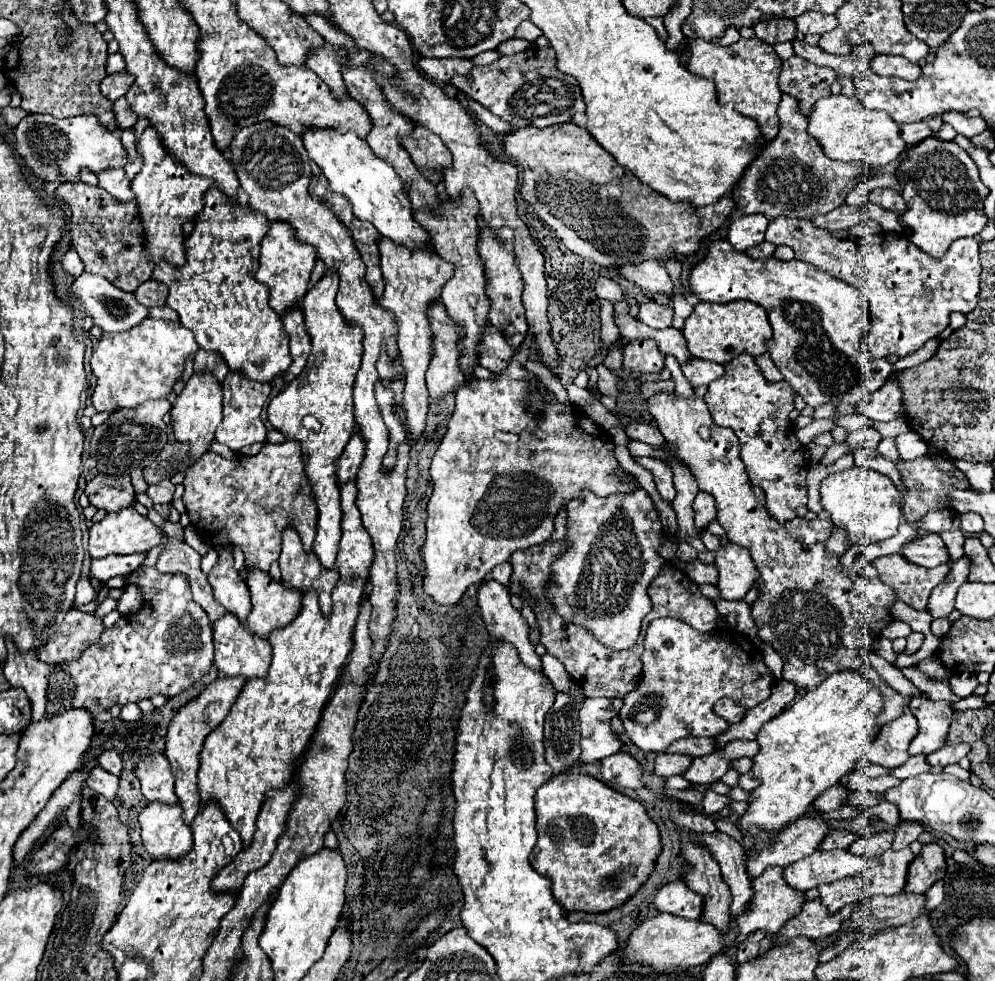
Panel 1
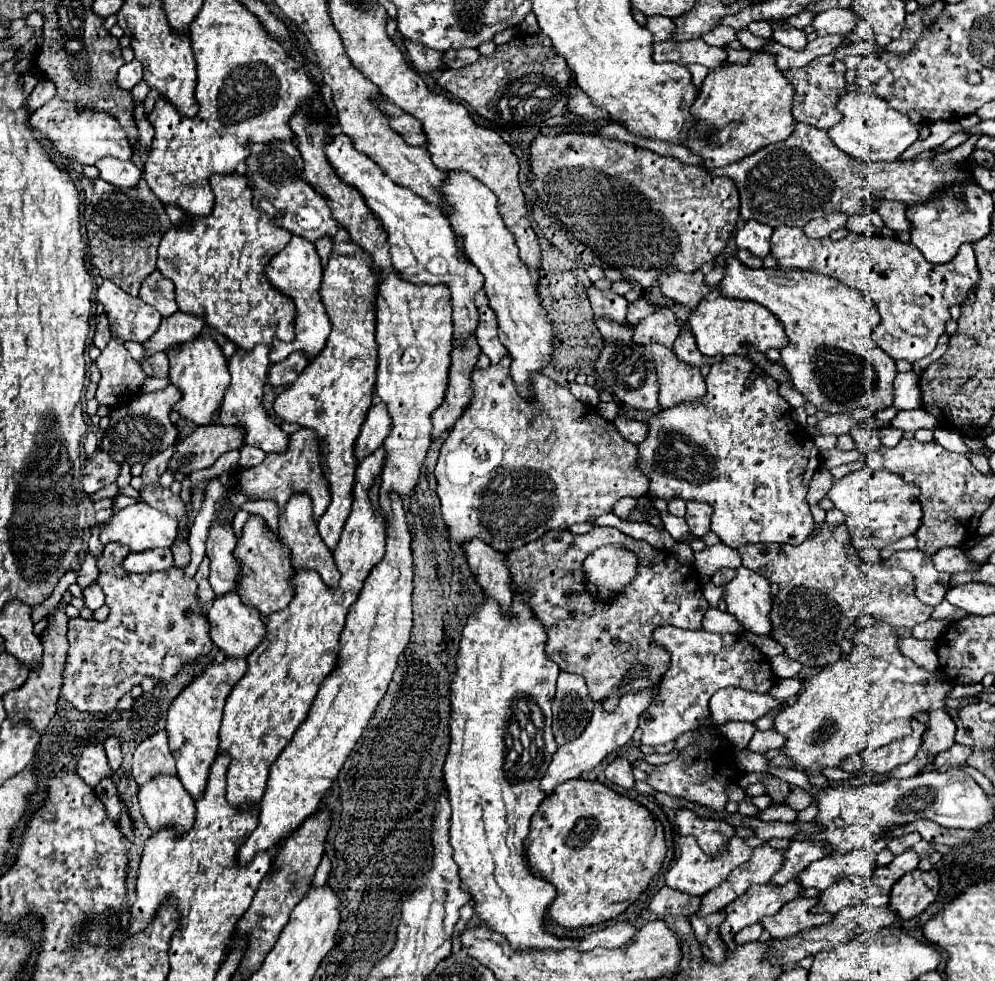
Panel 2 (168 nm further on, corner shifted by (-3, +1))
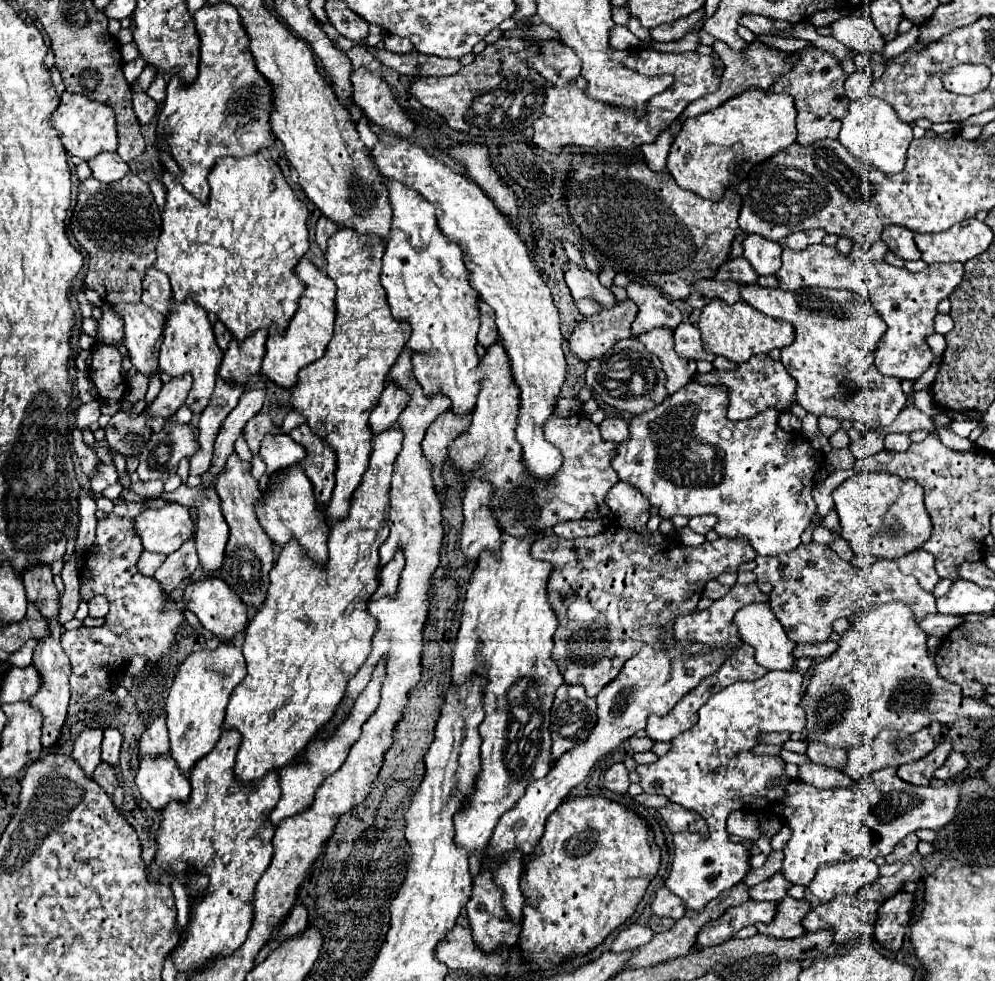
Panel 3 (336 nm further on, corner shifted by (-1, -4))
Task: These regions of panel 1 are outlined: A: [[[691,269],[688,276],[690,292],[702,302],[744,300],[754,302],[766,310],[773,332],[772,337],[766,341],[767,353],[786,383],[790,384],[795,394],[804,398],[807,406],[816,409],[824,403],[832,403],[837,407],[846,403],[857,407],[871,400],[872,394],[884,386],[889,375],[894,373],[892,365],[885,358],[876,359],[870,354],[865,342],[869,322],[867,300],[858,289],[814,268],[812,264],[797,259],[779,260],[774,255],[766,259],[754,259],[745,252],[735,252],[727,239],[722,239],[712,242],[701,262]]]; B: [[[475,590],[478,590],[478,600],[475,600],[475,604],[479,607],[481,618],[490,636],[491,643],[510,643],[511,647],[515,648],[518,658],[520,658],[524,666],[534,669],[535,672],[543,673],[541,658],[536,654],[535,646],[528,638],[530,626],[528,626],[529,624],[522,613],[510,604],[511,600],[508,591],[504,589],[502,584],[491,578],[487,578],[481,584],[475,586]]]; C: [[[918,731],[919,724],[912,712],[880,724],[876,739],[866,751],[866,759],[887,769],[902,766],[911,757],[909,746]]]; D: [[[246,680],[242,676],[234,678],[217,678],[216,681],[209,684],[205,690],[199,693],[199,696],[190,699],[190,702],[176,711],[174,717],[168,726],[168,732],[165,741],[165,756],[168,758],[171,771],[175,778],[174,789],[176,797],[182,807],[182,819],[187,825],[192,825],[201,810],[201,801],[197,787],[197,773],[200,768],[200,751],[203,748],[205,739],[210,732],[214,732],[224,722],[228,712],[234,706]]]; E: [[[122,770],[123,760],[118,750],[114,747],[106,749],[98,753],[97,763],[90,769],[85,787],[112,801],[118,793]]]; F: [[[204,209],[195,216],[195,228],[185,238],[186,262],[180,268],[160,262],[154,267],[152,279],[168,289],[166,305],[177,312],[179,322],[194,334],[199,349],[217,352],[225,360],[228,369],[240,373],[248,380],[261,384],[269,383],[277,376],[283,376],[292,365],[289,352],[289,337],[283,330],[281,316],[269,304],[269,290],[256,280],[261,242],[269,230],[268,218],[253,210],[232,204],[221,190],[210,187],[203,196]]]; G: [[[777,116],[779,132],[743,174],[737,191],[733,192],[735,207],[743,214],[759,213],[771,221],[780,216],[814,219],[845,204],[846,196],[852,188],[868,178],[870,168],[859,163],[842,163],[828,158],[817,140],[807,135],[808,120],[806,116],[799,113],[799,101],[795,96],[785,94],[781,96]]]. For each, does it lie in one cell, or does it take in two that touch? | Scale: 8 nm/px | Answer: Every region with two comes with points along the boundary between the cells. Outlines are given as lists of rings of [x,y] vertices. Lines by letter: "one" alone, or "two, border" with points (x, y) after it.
A: one
B: one
C: one
D: one
E: two, border (97, 762), (107, 770), (118, 776)
F: one
G: one

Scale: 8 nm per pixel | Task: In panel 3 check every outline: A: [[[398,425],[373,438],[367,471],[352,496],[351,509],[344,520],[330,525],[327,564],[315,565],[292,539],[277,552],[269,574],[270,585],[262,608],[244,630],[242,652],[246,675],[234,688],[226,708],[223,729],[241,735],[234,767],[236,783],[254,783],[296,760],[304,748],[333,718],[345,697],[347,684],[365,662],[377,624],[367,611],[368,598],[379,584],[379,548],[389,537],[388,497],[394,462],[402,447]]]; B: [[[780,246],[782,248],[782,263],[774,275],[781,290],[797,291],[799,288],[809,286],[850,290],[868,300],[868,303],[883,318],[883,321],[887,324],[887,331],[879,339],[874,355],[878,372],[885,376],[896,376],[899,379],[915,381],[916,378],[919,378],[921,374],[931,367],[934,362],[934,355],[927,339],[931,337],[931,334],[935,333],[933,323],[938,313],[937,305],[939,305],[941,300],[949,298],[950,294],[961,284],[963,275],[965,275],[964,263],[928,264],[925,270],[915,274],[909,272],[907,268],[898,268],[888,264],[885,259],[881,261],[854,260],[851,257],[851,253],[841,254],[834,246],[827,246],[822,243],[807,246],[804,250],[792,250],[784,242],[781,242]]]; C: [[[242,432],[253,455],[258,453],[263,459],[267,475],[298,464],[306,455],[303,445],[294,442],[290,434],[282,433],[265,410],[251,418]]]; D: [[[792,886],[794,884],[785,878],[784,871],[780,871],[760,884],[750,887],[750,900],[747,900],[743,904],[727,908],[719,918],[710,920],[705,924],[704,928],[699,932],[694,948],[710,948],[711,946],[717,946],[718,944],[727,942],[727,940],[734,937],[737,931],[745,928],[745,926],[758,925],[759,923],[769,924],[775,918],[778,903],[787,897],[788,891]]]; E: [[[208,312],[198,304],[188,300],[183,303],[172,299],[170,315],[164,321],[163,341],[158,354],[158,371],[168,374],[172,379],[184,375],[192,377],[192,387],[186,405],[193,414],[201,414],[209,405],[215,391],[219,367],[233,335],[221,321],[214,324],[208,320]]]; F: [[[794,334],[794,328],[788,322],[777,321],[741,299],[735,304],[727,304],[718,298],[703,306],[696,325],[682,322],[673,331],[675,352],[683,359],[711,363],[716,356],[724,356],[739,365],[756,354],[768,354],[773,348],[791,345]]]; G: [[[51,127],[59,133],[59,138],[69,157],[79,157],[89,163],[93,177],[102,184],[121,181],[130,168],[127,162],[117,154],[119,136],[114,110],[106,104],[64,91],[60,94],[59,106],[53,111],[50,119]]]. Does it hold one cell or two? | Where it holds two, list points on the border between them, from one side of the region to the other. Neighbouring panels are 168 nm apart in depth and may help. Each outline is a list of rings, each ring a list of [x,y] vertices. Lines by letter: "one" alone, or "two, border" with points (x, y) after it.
A: one
B: one
C: two, border (281, 433), (267, 433), (259, 443), (258, 452)
D: two, border (750, 899), (768, 900), (777, 903)
E: two, border (212, 324), (212, 332), (216, 344), (223, 353)
F: two, border (696, 324), (701, 347), (715, 357)
G: two, border (116, 153), (114, 151), (101, 151), (89, 162)

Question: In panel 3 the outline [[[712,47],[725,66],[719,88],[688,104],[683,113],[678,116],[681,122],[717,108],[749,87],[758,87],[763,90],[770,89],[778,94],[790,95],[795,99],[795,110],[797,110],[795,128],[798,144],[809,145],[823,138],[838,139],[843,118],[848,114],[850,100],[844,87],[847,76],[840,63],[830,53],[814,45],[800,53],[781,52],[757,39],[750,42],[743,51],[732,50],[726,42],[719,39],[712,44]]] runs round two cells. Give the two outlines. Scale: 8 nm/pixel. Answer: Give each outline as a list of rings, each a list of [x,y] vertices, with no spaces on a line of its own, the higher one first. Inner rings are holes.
[[[717,39],[714,44],[712,44],[714,53],[719,55],[721,61],[725,66],[723,76],[720,79],[720,85],[715,92],[710,92],[706,96],[698,98],[691,104],[685,107],[683,113],[678,116],[680,121],[685,121],[687,118],[698,116],[698,114],[703,114],[717,106],[723,104],[727,100],[733,98],[733,96],[738,96],[740,92],[744,92],[749,87],[763,88],[763,90],[771,89],[771,86],[779,80],[782,76],[790,73],[792,69],[795,69],[797,62],[800,59],[799,53],[796,52],[784,52],[769,46],[769,44],[764,44],[759,42],[759,40],[753,40],[750,42],[743,51],[732,50],[731,47],[727,46],[726,42],[722,42]]]
[[[814,45],[800,51],[799,55],[800,59],[795,69],[779,78],[770,91],[790,95],[795,99],[798,144],[809,145],[823,138],[838,139],[843,118],[847,117],[850,104],[844,87],[847,76],[835,57]]]

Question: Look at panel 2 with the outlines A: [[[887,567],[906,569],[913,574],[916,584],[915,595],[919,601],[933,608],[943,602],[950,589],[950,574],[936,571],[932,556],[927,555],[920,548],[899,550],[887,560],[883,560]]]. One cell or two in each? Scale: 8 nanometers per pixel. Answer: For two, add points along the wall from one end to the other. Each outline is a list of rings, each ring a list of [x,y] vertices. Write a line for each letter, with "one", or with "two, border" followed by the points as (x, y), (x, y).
A: one

